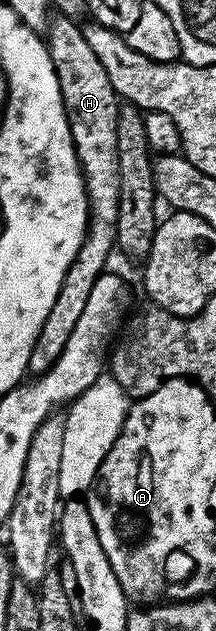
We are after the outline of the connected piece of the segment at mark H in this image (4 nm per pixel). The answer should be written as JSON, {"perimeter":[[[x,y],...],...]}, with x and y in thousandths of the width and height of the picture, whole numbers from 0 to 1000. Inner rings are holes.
{"perimeter":[[[250,25],[218,48],[218,70],[255,119],[273,125],[273,144],[292,151],[347,246],[394,285],[412,358],[394,361],[394,377],[329,423],[310,423],[310,436],[292,436],[273,468],[255,468],[255,480],[199,510],[199,525],[181,525],[162,550],[144,550],[130,590],[153,594],[218,590],[255,569],[292,563],[292,550],[310,550],[310,537],[329,537],[329,525],[347,525],[347,512],[366,512],[384,499],[403,474],[440,455],[440,442],[491,431],[505,399],[528,399],[542,387],[551,347],[551,239],[532,216],[551,165],[542,146],[514,138],[514,125],[495,125],[495,113],[477,113],[477,100],[458,100],[440,81],[421,81],[389,44],[343,29]]]}

